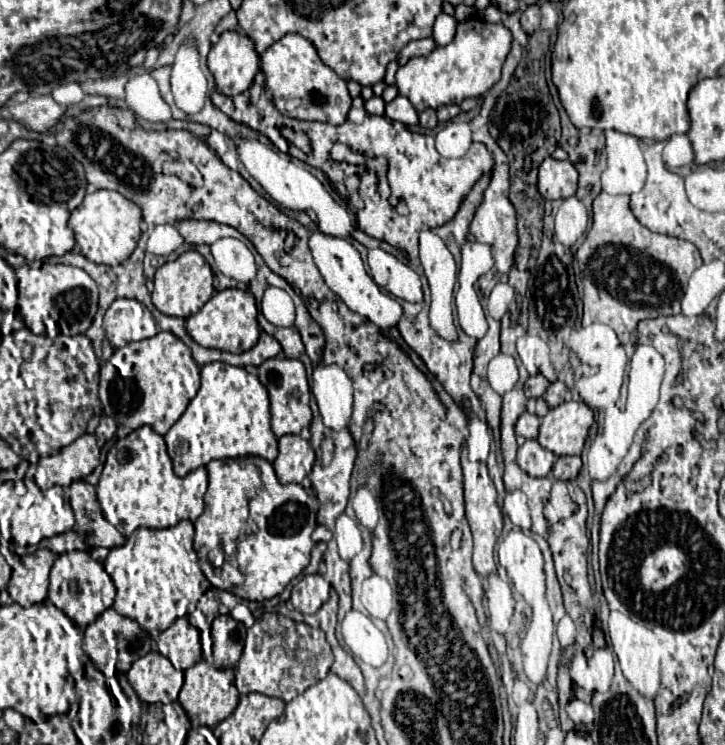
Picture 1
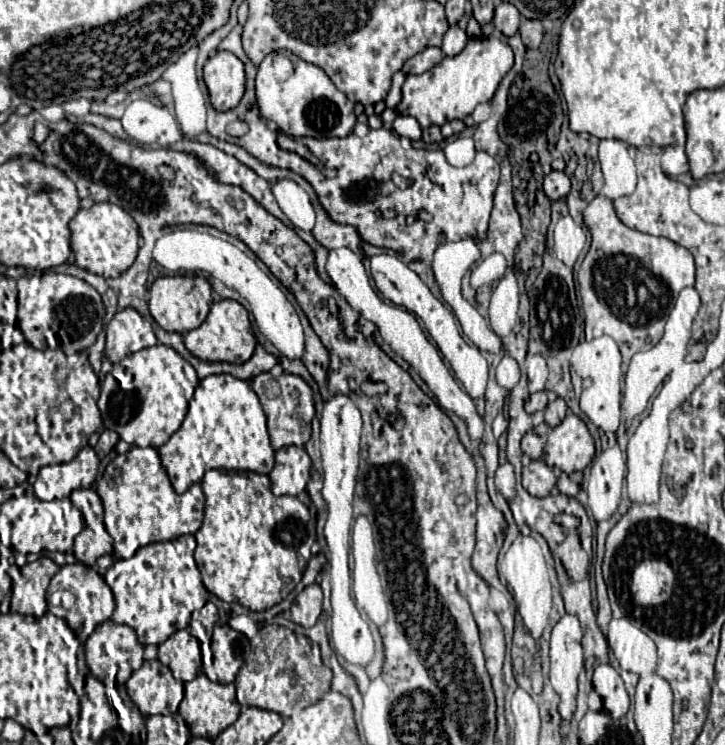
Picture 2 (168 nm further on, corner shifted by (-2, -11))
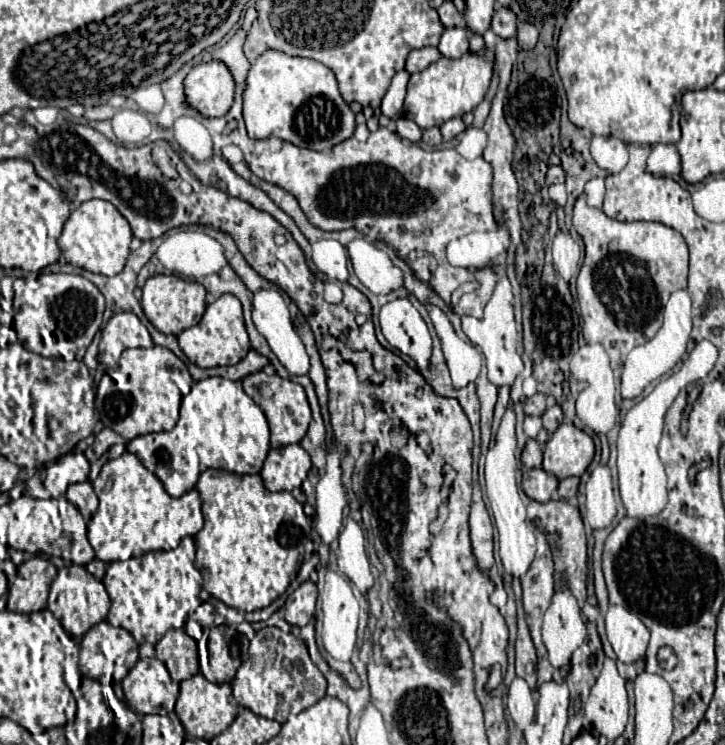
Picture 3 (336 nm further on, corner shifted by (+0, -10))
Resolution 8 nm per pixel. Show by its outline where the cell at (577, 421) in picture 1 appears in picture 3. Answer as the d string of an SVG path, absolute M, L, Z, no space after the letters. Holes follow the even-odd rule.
M570 422L560 424L544 448L544 470L558 480L582 476L594 458L592 438Z

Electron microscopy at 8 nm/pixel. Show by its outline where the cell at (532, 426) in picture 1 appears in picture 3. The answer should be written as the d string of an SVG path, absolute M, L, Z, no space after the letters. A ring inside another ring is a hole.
M528 440L528 444L522 450L522 464L526 470L540 468L542 466L542 448L536 440Z

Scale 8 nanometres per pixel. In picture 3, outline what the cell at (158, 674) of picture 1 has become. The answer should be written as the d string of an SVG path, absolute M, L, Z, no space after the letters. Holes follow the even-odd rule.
M140 658L136 666L122 680L122 690L126 704L136 714L170 714L174 710L176 698L179 696L180 684L174 682L166 670L166 666L158 658Z

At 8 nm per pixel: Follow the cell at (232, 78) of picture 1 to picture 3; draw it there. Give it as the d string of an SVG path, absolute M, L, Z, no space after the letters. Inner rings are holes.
M222 62L198 64L184 78L184 96L186 104L202 116L224 116L234 100L234 78Z

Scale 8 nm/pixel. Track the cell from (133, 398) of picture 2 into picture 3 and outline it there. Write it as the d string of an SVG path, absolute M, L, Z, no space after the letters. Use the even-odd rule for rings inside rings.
M152 346L152 348L134 348L126 350L120 356L118 368L108 370L102 378L102 384L96 390L96 410L106 428L112 428L124 440L132 440L142 434L172 430L178 422L180 400L188 394L192 386L192 376L186 364L172 356L172 352Z

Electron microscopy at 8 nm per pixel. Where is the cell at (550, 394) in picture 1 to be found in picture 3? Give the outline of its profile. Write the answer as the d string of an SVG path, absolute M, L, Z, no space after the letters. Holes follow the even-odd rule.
M556 404L556 406L552 406L552 408L548 408L544 414L542 414L542 424L544 424L544 428L548 430L548 432L554 432L560 424L562 424L562 420L564 420L564 414L562 414L562 408Z

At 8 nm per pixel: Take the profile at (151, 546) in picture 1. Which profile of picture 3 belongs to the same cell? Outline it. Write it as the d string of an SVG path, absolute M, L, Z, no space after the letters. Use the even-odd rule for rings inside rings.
M186 536L178 548L148 552L126 562L110 562L102 580L112 600L108 622L128 630L138 644L156 644L170 628L184 628L192 606L198 606L202 576L194 566L194 540Z

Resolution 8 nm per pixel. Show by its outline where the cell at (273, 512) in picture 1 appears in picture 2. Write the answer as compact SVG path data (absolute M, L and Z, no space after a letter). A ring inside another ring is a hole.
M210 469L202 479L206 495L204 523L196 537L196 565L202 573L204 587L222 601L236 601L250 611L266 611L284 601L286 595L300 583L310 561L310 547L316 541L316 519L308 507L290 495L274 497L270 491L268 475L254 471L222 471Z

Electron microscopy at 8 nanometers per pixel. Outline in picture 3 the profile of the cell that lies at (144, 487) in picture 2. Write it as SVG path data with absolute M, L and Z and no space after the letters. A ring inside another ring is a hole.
M130 452L106 462L92 486L100 506L88 520L88 540L96 558L102 562L138 558L156 550L172 550L184 536L194 536L204 526L198 492L190 490L180 498L168 496L162 482Z

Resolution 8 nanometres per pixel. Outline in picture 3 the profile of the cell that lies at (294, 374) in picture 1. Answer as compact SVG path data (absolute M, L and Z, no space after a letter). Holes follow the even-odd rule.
M256 372L256 374L250 374L250 376L242 378L242 386L244 386L244 392L266 414L266 420L268 420L268 426L270 426L270 446L272 448L296 444L304 438L304 434L308 430L308 424L312 420L312 412L310 412L304 388L300 384L296 384L288 378L280 378L278 374L268 376L264 372Z

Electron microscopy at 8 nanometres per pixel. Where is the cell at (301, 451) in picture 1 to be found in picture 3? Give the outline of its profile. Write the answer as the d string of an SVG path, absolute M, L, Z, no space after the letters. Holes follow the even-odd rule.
M288 444L268 452L260 476L270 492L290 492L306 480L310 466L308 452L300 444Z

